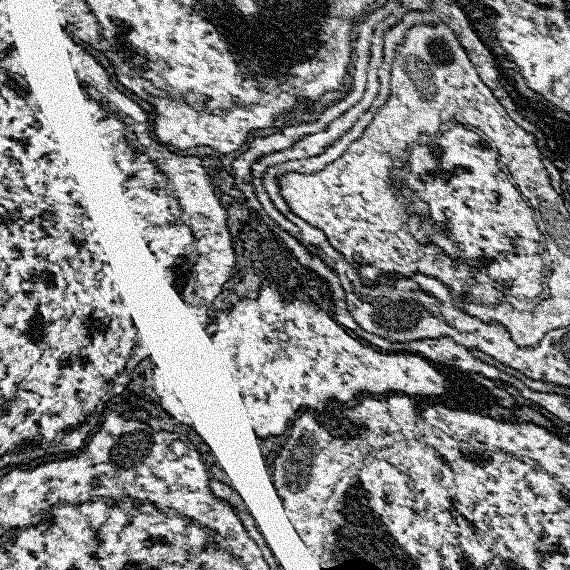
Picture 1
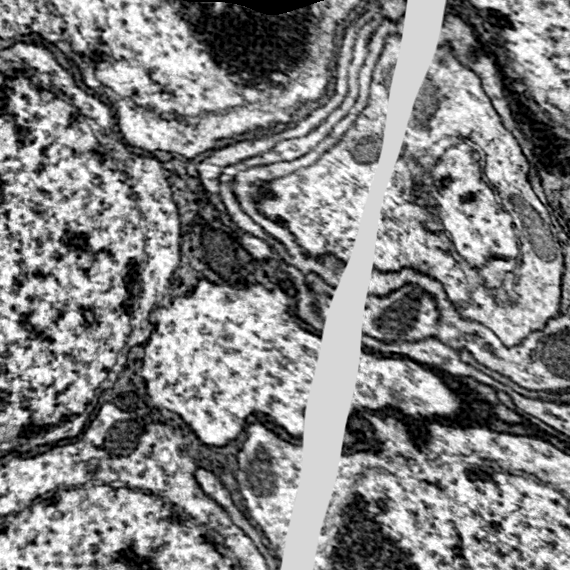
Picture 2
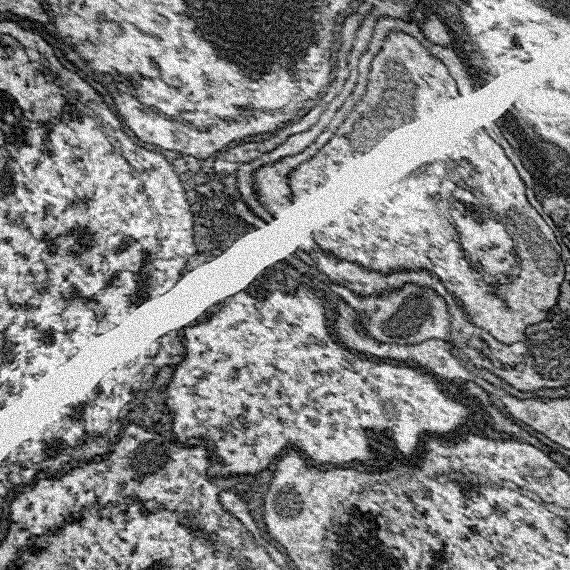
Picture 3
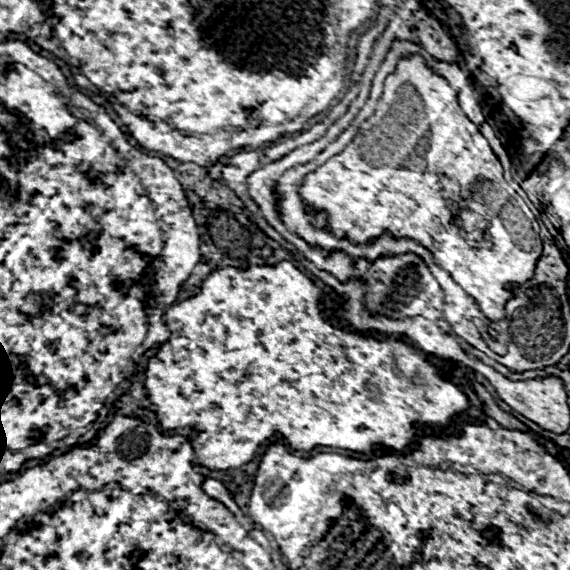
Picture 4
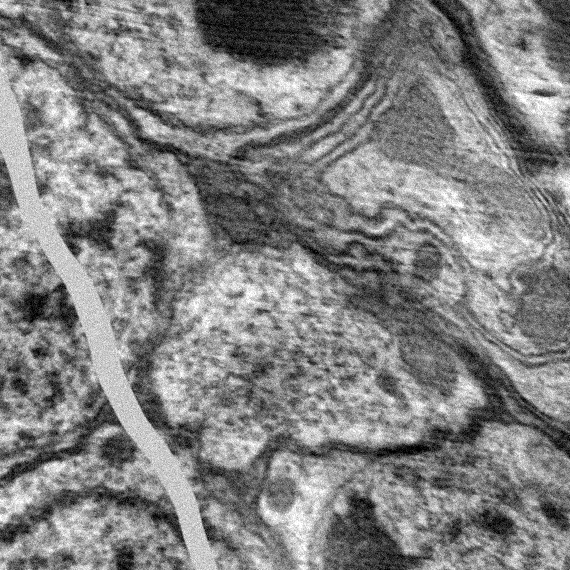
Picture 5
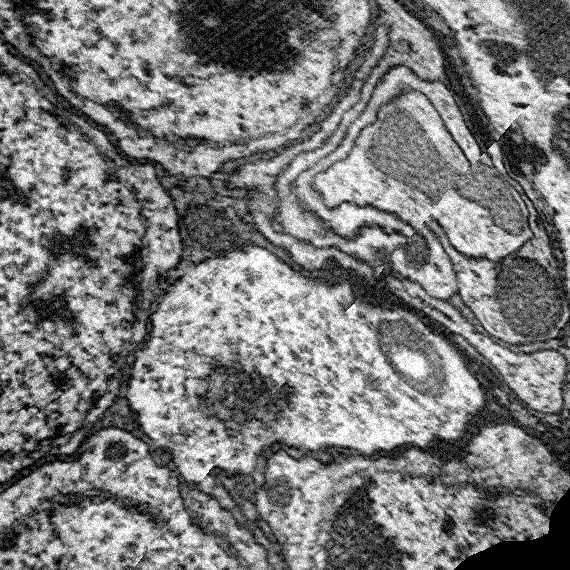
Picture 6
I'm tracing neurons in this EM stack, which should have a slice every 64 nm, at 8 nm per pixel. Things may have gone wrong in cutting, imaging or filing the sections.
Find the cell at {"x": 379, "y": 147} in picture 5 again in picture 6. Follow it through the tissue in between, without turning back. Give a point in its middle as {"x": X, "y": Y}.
{"x": 395, "y": 164}

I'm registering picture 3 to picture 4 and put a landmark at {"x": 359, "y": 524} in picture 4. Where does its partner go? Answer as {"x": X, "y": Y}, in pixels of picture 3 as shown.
{"x": 371, "y": 541}

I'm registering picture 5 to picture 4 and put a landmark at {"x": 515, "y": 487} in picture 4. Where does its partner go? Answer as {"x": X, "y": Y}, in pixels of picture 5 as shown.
{"x": 528, "y": 481}

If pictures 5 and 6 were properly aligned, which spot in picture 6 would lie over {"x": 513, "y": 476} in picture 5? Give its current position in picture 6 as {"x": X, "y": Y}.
{"x": 507, "y": 474}

